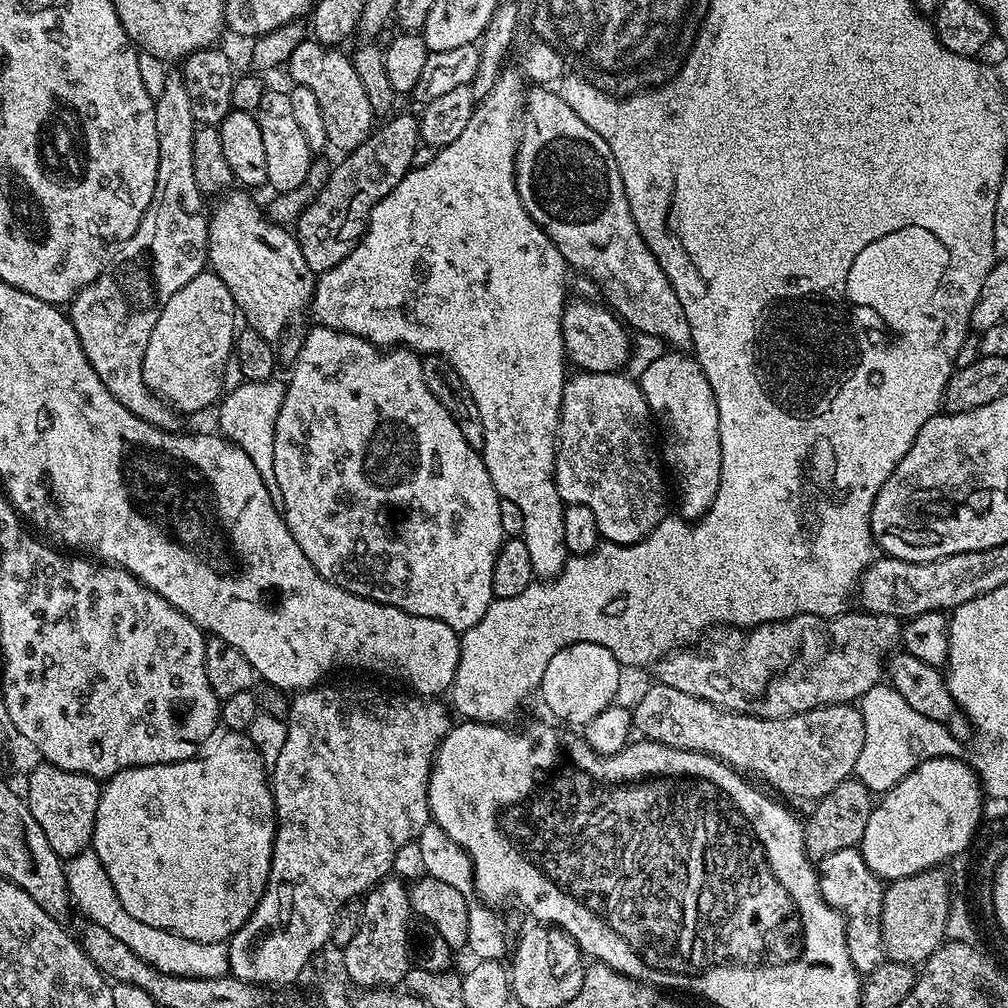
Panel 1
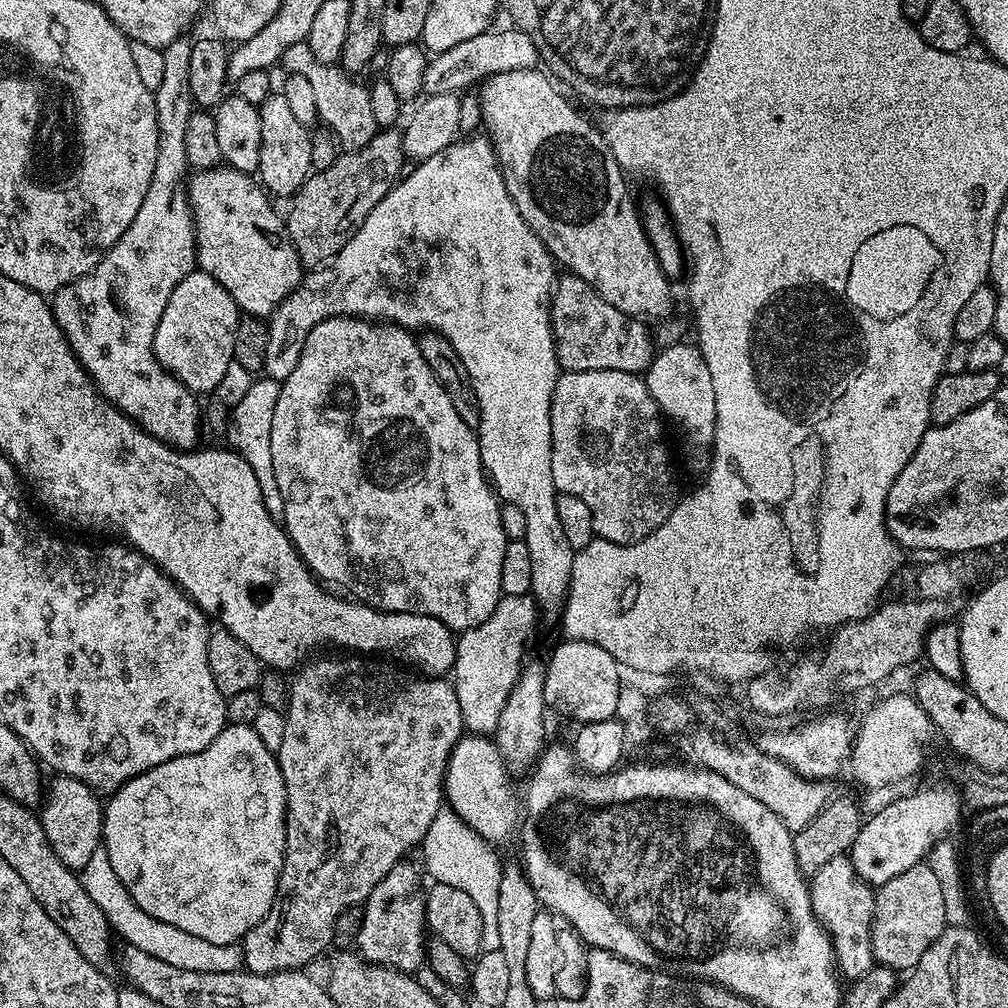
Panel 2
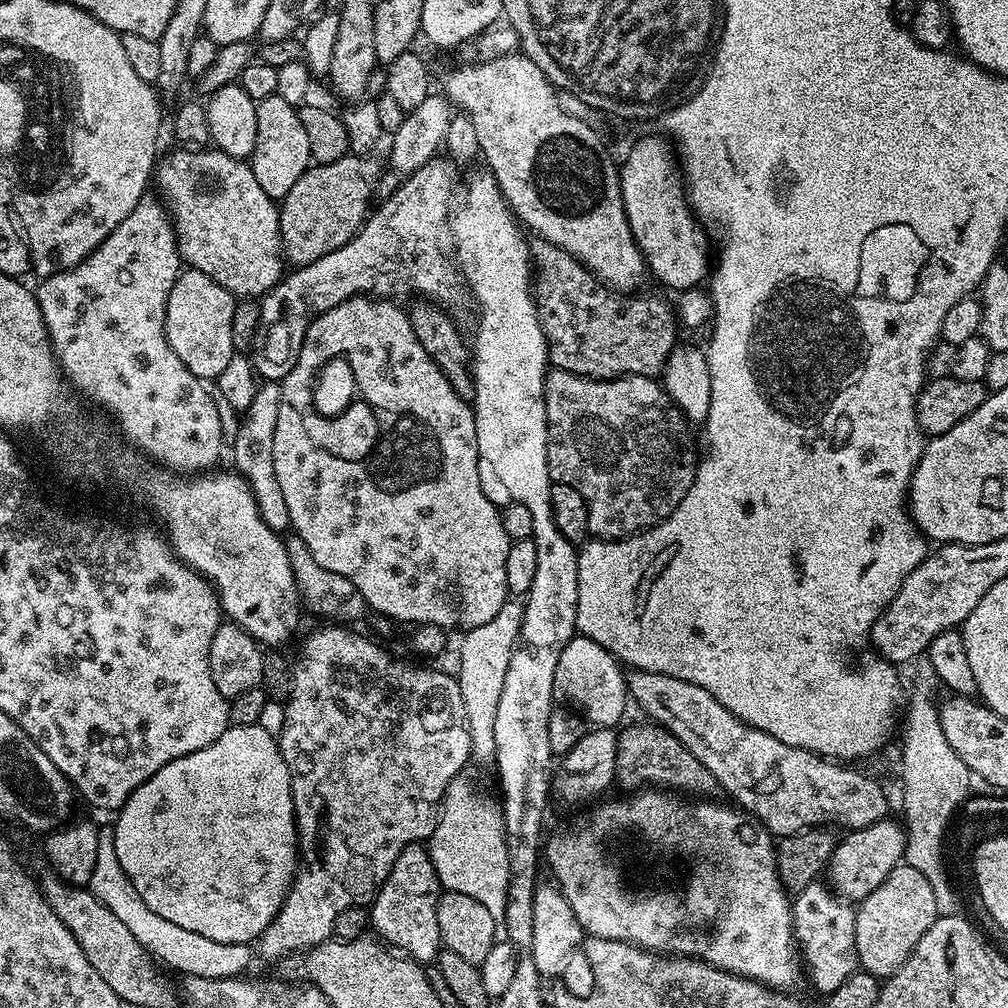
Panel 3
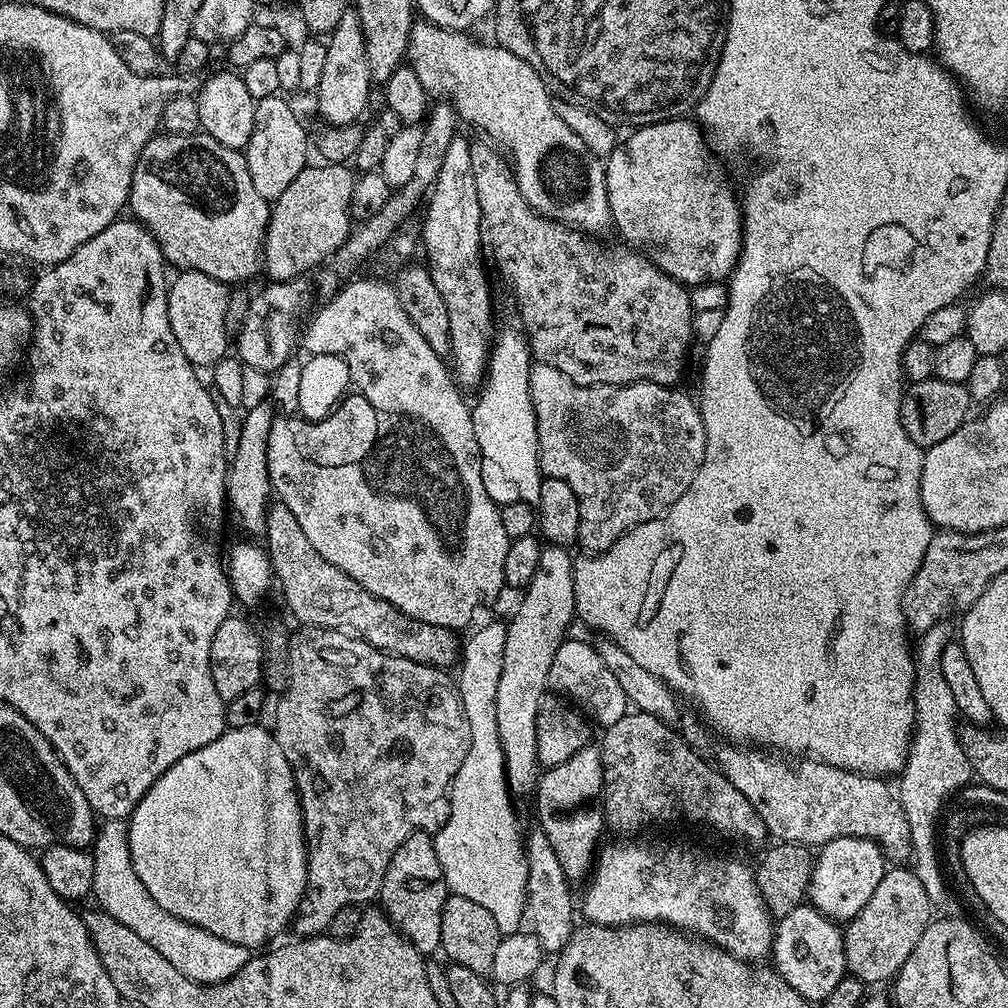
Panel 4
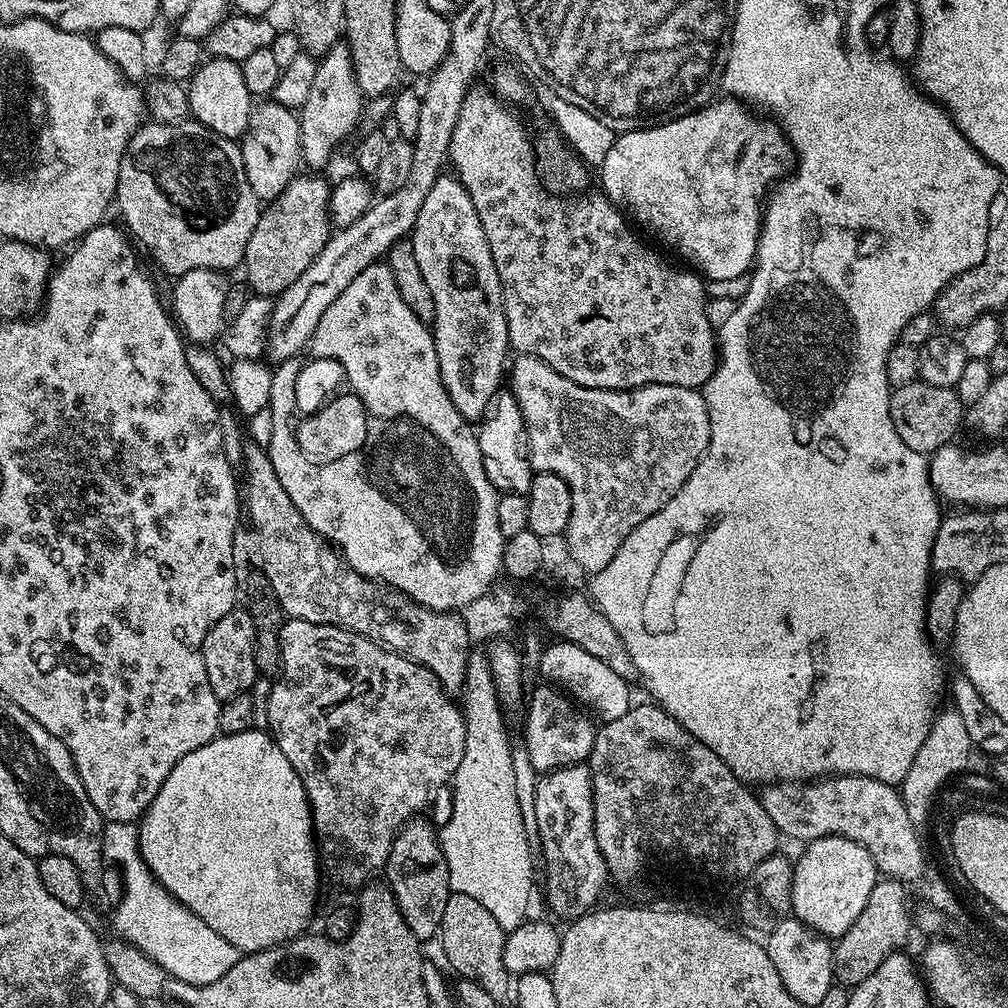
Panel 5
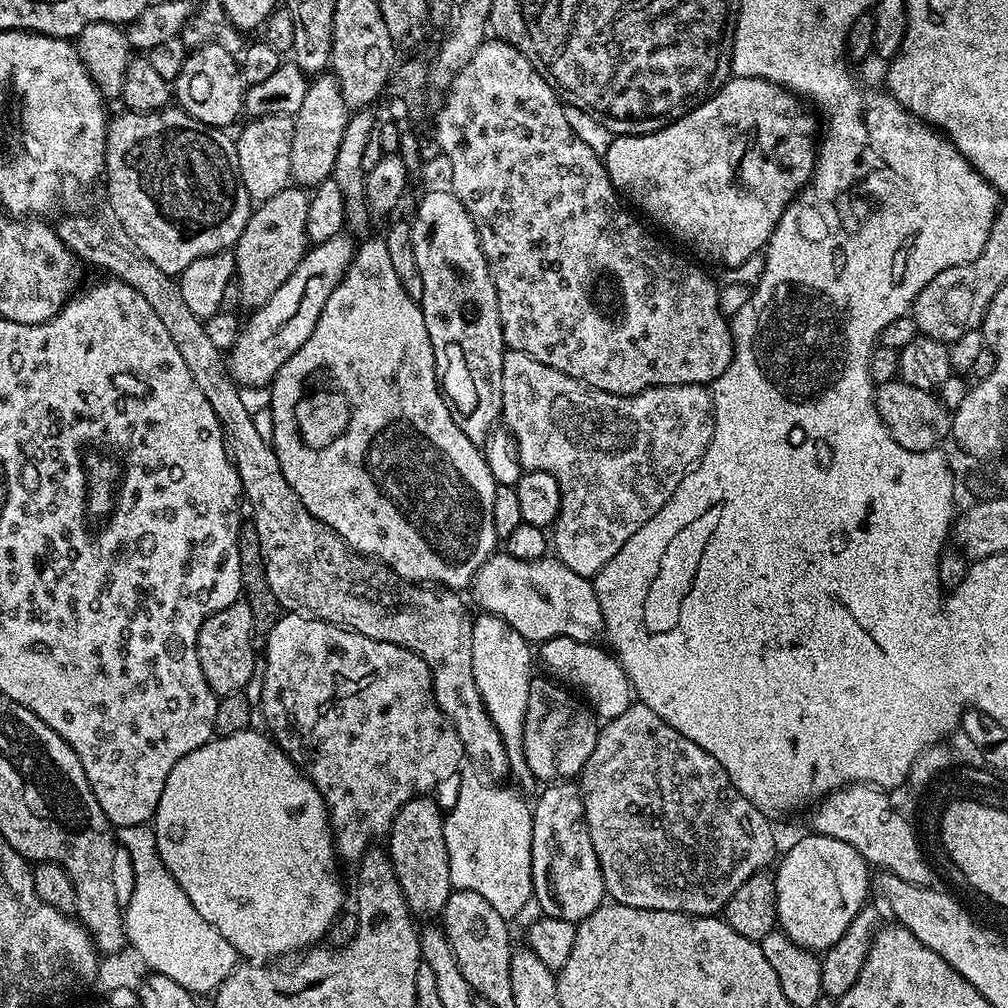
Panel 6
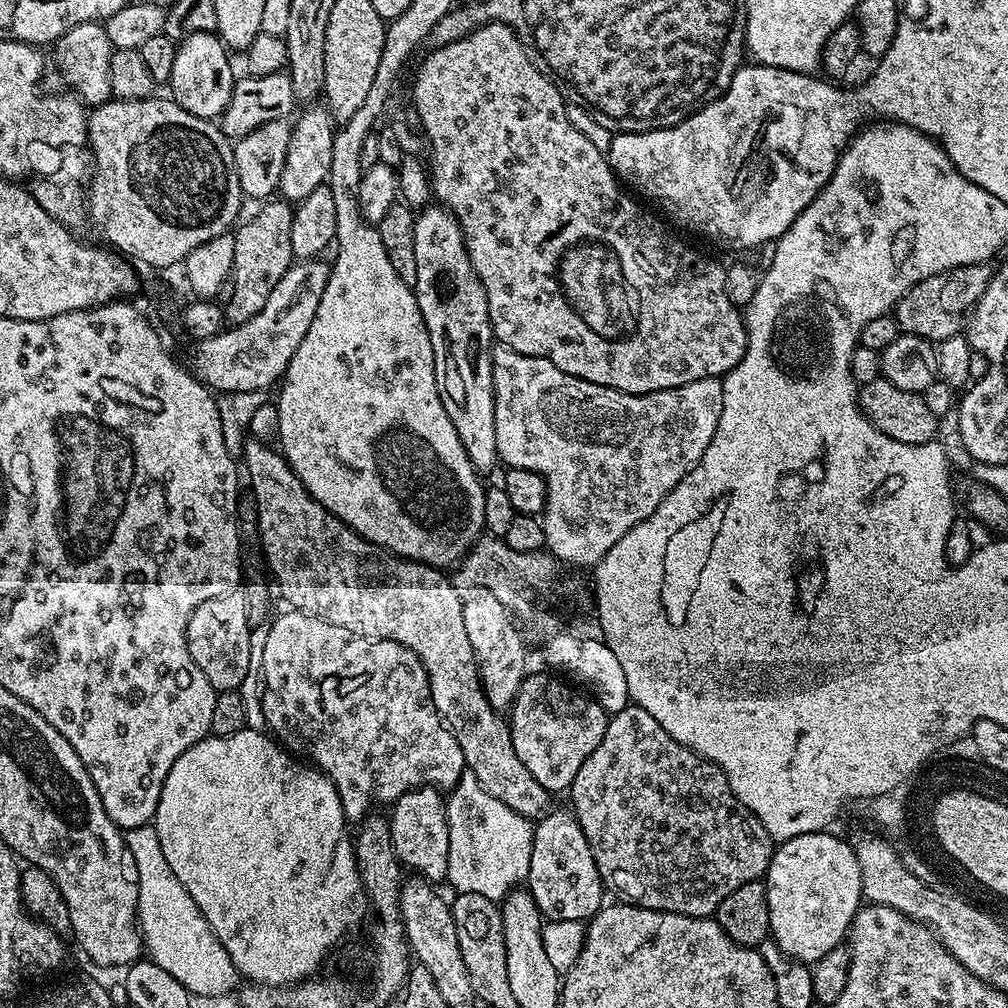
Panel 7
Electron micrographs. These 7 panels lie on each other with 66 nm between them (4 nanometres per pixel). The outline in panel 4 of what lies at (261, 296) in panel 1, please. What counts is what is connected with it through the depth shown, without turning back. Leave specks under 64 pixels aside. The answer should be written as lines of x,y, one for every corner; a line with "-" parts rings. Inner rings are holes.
201,130
192,135
170,132
157,134
140,152
132,175
132,189
127,207
131,215
151,232
162,250
165,261
176,270
210,274
218,282
235,286
251,278
262,268
262,245
268,228
269,201
254,190
246,158
239,148
222,146

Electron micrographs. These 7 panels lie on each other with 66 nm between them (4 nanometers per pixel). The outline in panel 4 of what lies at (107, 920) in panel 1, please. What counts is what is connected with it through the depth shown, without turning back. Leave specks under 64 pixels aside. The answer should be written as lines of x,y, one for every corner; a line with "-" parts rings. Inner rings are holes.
104,820
96,829
94,847
91,849
94,858
94,886
92,896
99,907
110,913
122,926
130,926
138,938
150,942
174,970
186,974
186,978
196,980
199,984
217,984
228,980
242,966
246,966
250,950
234,942
226,942
158,906
154,898
142,886
130,858
128,846
128,820

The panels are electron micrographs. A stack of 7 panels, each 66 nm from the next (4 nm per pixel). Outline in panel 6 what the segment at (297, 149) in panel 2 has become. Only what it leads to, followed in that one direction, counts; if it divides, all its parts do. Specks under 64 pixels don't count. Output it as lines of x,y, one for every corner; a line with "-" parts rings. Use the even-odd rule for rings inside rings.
258,116
247,121
248,125
235,137
238,170
246,194
254,202
274,198
292,180
290,170
290,142
294,138
291,116

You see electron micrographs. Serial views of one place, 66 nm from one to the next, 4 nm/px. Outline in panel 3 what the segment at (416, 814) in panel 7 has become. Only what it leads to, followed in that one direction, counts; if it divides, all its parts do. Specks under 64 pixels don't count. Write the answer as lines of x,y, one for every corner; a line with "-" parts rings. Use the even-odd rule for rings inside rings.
423,843
408,844
399,854
388,877
370,901
370,928
387,947
421,966
437,959
442,945
436,910
442,895
440,879

